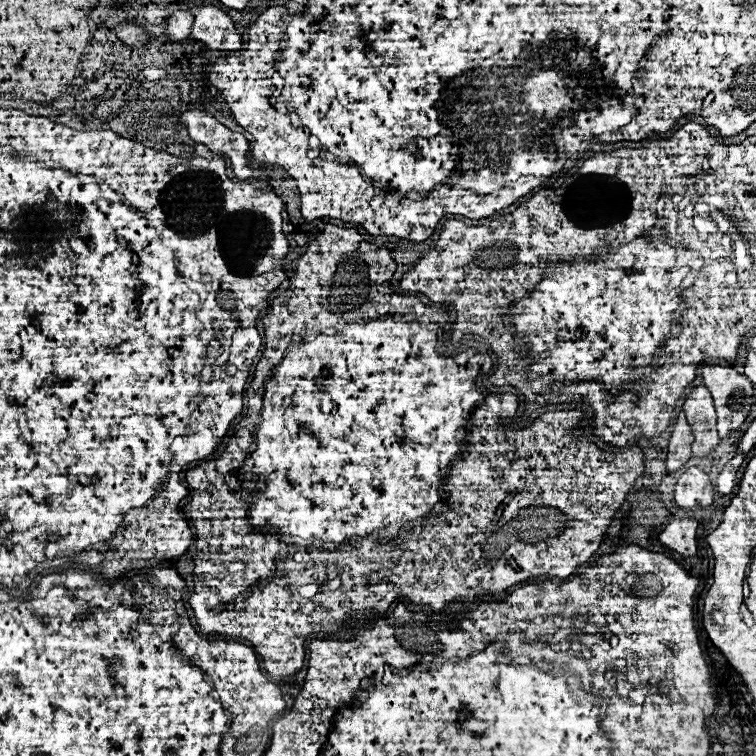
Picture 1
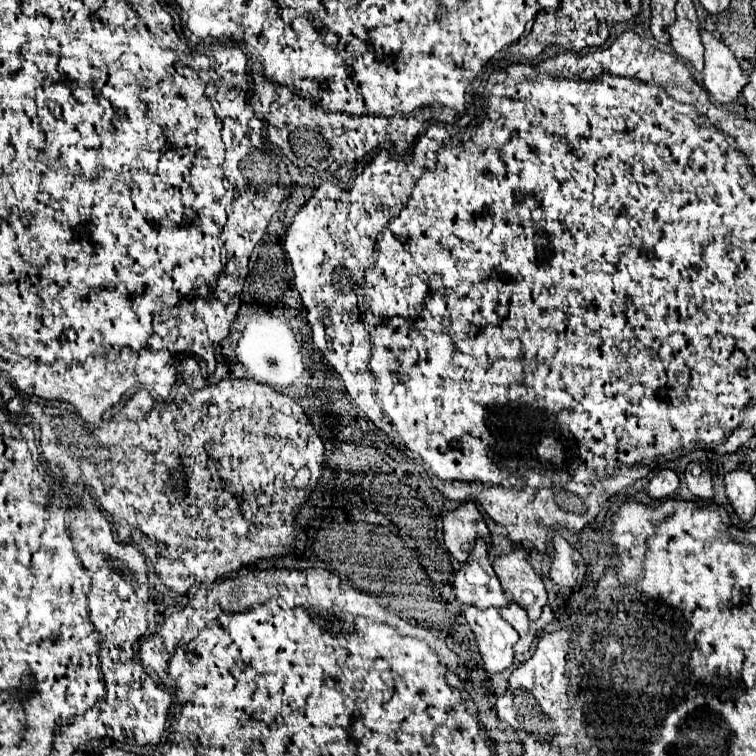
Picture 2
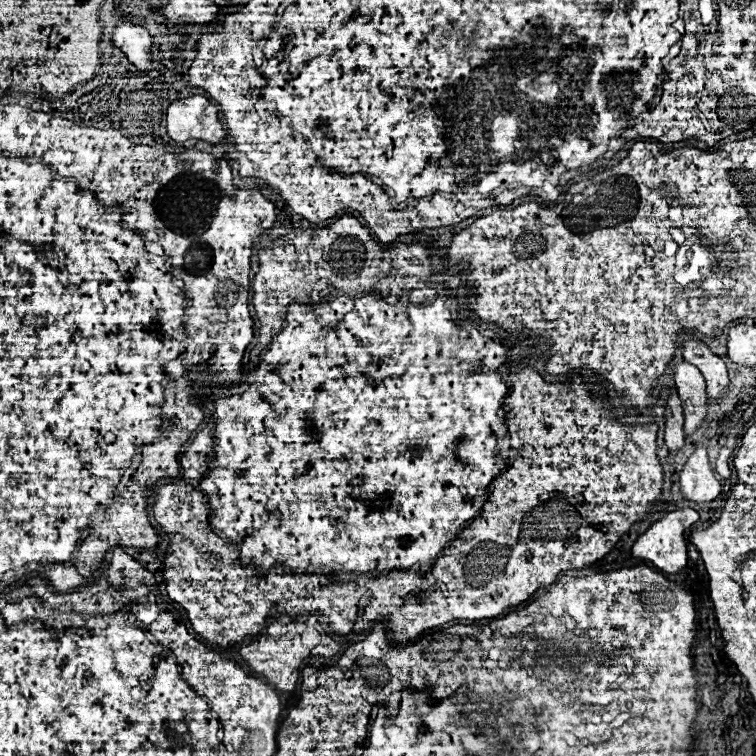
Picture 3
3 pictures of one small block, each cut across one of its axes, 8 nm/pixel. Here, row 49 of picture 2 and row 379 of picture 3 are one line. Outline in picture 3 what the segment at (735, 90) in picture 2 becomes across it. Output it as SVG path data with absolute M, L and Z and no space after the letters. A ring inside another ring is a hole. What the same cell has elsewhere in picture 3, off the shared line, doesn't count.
M686 336L686 340L680 344L680 350L682 350L684 360L694 364L702 372L702 376L708 384L710 398L718 398L722 392L726 392L728 370L720 356L716 356L704 342L696 340L694 336Z

